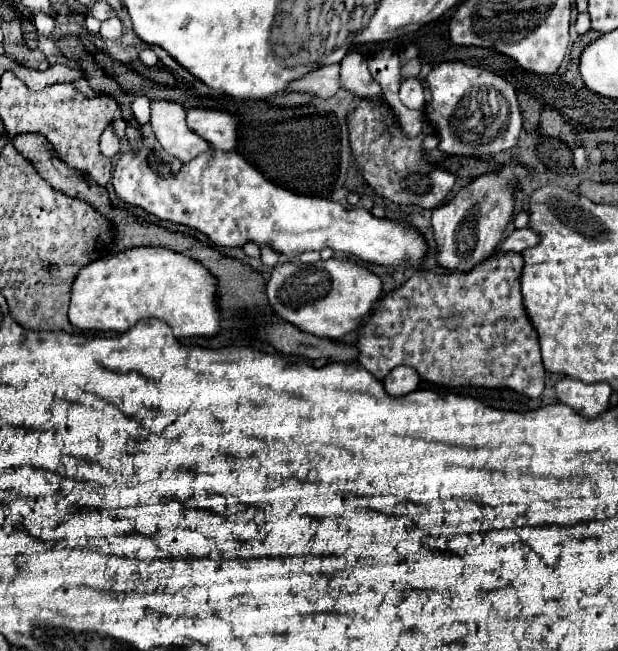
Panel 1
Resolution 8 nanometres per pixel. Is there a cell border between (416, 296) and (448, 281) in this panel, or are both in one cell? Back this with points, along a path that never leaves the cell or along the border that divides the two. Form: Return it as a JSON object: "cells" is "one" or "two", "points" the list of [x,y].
{"cells":"one","points":[[423,301]]}

